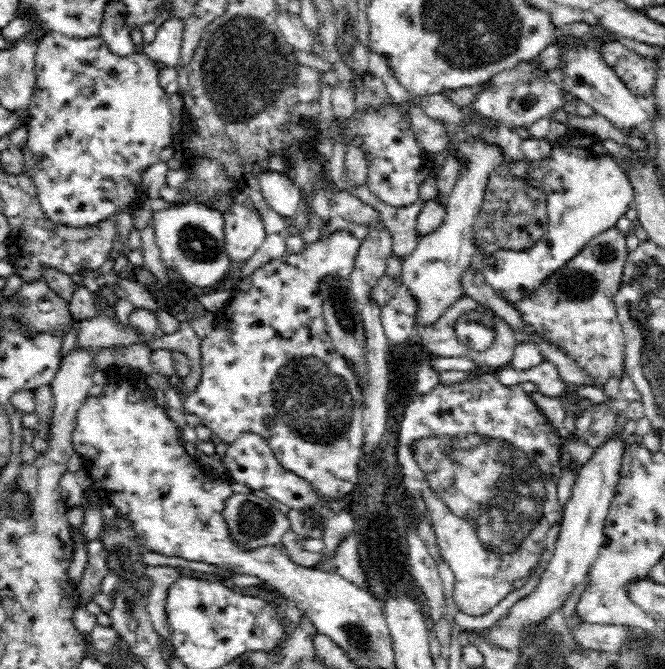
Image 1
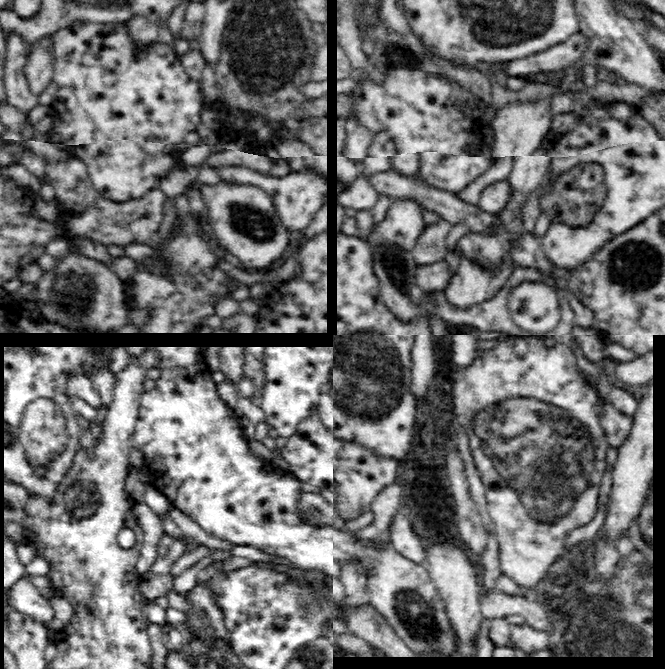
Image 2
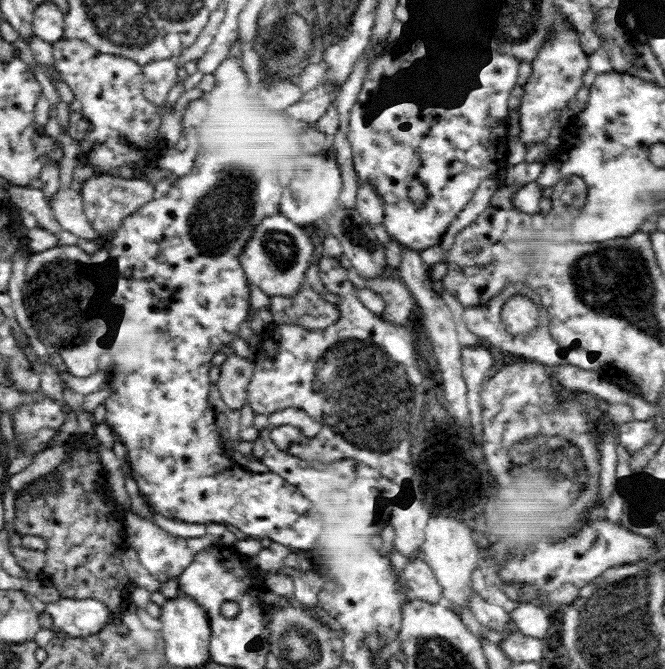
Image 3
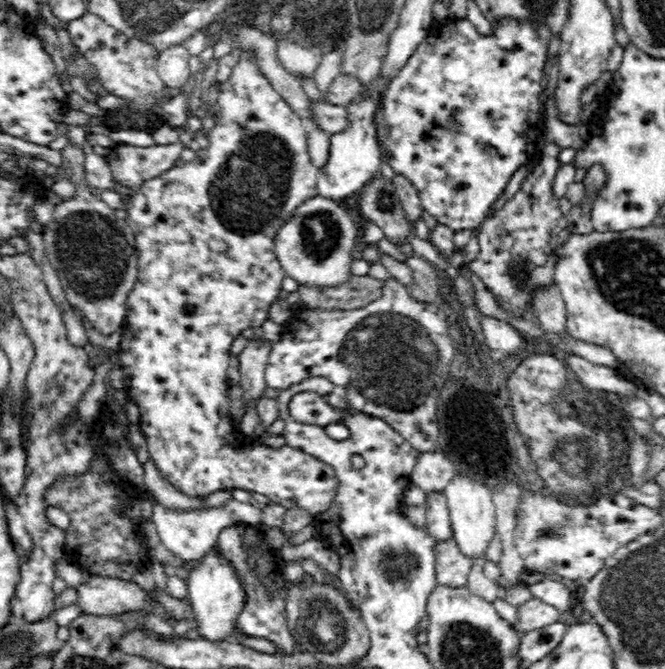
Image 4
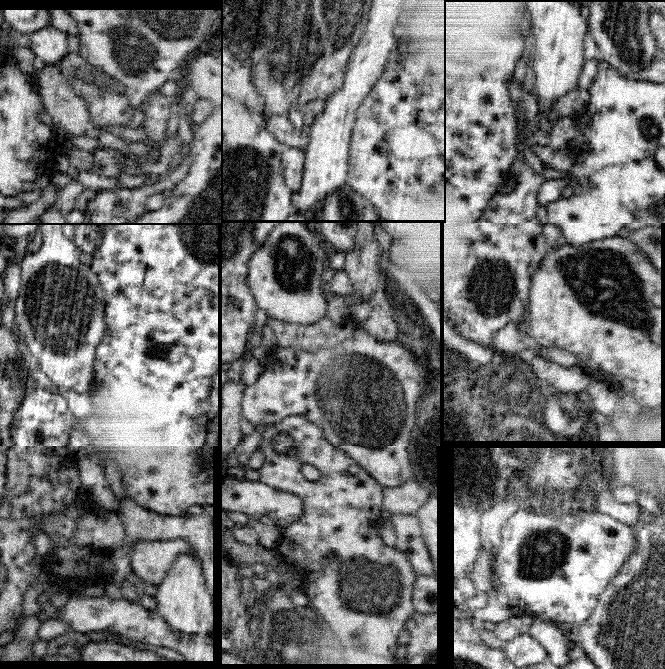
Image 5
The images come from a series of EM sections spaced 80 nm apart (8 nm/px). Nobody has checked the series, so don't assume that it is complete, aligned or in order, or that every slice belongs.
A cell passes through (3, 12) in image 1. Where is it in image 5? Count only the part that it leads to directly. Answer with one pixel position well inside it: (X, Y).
(51, 45)

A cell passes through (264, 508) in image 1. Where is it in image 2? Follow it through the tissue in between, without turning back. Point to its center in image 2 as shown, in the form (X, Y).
(314, 509)

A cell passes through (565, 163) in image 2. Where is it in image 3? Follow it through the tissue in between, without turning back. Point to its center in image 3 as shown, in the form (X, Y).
(625, 116)

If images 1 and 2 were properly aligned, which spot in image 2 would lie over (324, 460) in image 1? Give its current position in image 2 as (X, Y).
(369, 424)

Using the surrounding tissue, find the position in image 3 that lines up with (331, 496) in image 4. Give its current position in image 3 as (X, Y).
(310, 529)

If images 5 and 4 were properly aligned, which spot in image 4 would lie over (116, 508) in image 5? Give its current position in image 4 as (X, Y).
(142, 487)

